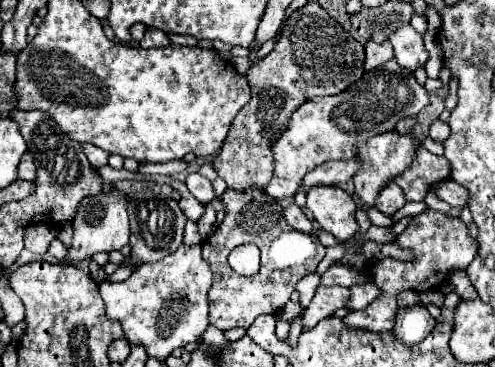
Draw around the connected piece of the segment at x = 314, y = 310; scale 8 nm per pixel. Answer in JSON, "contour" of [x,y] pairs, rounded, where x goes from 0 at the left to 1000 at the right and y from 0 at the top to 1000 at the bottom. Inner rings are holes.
{"contour":[[[646,779],[638,790],[638,807],[634,807],[630,828],[618,839],[618,850],[610,861],[610,894],[630,899],[646,872],[671,861],[675,845],[695,839],[703,817],[707,817],[707,785]]]}

